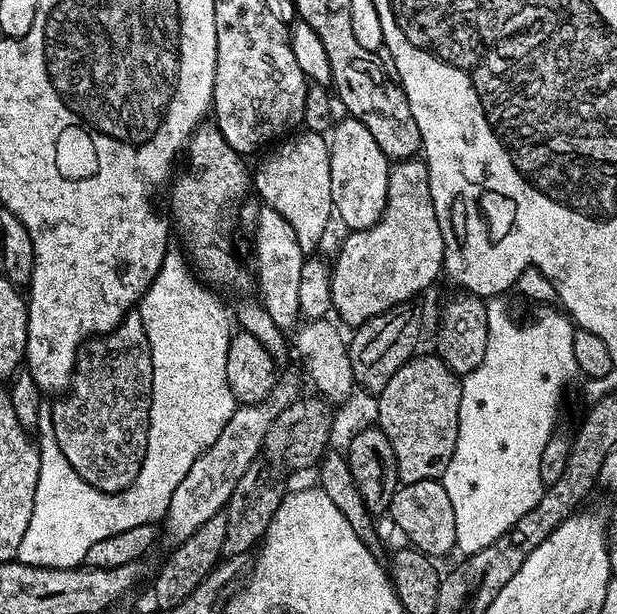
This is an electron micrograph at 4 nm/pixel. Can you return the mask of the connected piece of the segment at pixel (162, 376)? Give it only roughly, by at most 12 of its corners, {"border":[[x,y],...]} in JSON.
{"border":[[180,249],[139,303],[147,448],[119,494],[46,425],[16,561],[80,566],[164,519],[239,405],[231,314]]}

